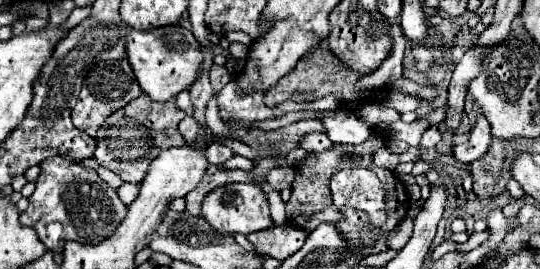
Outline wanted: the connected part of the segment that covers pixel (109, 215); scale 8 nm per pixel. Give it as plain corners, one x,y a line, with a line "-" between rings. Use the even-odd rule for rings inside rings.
49,158
47,172
45,162
43,170
37,178
35,192
29,196
29,206
21,214
21,224
35,228
39,240
51,252
61,252
65,240
77,240
85,244
97,244
111,236
117,224
123,220
127,206
119,200
117,192
97,176
95,170
81,168
71,160
63,158

